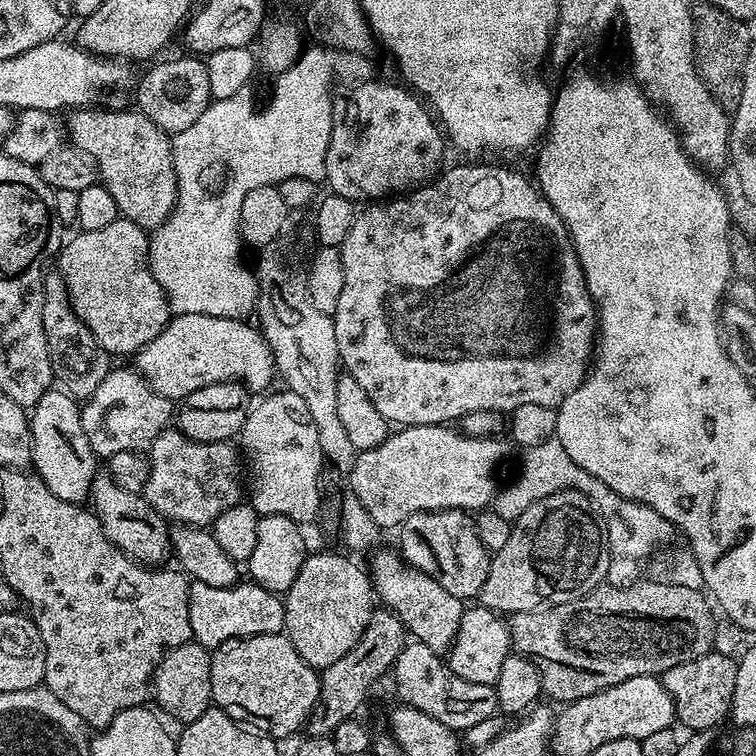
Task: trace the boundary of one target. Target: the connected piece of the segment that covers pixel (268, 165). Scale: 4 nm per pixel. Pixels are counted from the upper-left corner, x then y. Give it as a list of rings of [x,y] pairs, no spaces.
[[[327,46],[305,47],[301,51],[300,57],[286,71],[279,73],[275,77],[276,85],[272,88],[272,97],[268,100],[268,105],[261,112],[252,109],[252,100],[248,94],[231,96],[225,100],[213,100],[208,109],[204,111],[198,122],[194,126],[189,126],[186,130],[175,133],[171,137],[172,157],[174,158],[174,170],[176,171],[176,205],[168,216],[168,221],[155,229],[151,233],[148,241],[148,265],[162,290],[168,299],[168,307],[176,314],[210,314],[211,316],[221,316],[231,320],[244,320],[251,317],[256,311],[256,277],[253,269],[244,265],[244,260],[239,256],[242,241],[240,239],[240,223],[238,214],[242,210],[242,198],[250,194],[250,190],[258,190],[258,186],[267,184],[278,185],[286,178],[301,176],[313,182],[320,182],[325,179],[324,159],[327,154],[327,147],[330,146],[330,136],[332,130],[334,105],[332,106],[332,79],[336,76],[336,67],[339,66],[341,57],[333,49]]]

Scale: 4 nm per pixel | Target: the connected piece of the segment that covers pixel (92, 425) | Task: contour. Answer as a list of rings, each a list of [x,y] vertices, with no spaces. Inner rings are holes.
[[[113,367],[106,374],[106,378],[102,378],[102,386],[98,386],[98,390],[94,390],[94,394],[83,401],[80,410],[82,430],[86,430],[86,442],[90,442],[92,451],[100,458],[122,454],[122,450],[139,452],[147,449],[152,440],[158,438],[158,434],[162,434],[165,428],[169,427],[174,420],[173,401],[167,400],[162,394],[155,392],[144,381],[144,377],[139,372],[131,367],[128,368]]]

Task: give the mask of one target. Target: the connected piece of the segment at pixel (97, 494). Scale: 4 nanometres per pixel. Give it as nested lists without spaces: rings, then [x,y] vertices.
[[[97,471],[95,478],[92,479],[90,508],[96,513],[106,538],[110,538],[110,542],[118,546],[118,550],[125,552],[131,560],[145,566],[160,566],[167,561],[164,559],[169,559],[172,538],[164,517],[153,510],[150,502],[145,500],[141,493],[122,490],[122,486],[115,484],[107,471]]]

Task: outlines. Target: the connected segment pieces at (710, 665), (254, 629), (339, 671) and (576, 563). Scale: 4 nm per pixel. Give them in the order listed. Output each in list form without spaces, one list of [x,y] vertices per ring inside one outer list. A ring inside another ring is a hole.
[[[719,650],[687,660],[678,666],[670,666],[670,670],[663,672],[664,688],[674,702],[679,727],[688,728],[689,733],[706,731],[710,728],[719,729],[719,724],[724,719],[727,721],[732,711],[735,677],[736,660],[733,657],[723,656]]]
[[[192,580],[188,585],[190,602],[190,630],[192,640],[209,650],[228,640],[243,636],[261,636],[284,632],[284,601],[277,593],[268,592],[255,582],[237,582],[231,588],[206,586],[206,582]]]
[[[377,607],[372,613],[362,638],[358,638],[358,642],[350,650],[346,650],[342,658],[338,658],[338,662],[334,662],[319,673],[319,710],[312,713],[306,725],[307,735],[329,735],[338,726],[338,722],[353,719],[359,713],[356,711],[367,702],[368,695],[371,694],[372,687],[376,684],[376,679],[379,676],[387,677],[391,673],[392,665],[404,649],[405,643],[406,629],[403,622],[387,608]]]
[[[576,490],[550,494],[526,506],[526,510],[522,510],[520,517],[512,524],[512,533],[506,546],[492,556],[490,574],[486,574],[486,582],[482,582],[478,604],[497,614],[539,612],[542,608],[553,608],[556,604],[576,600],[601,587],[609,579],[608,567],[612,562],[614,556],[608,549],[605,527],[590,498]]]

